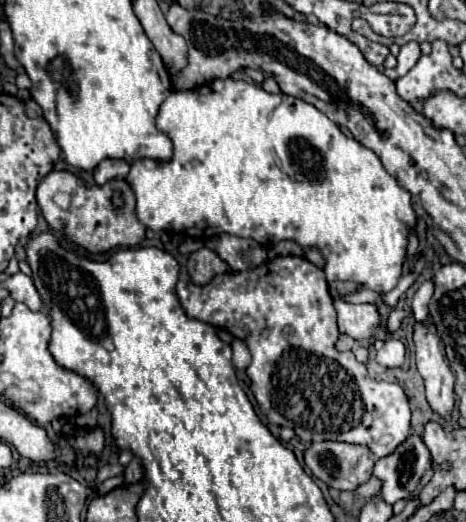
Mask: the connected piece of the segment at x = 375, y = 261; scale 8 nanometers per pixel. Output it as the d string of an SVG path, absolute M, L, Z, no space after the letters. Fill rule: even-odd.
M229 77L226 80L212 80L210 84L204 84L194 90L172 92L160 106L160 112L156 116L156 126L172 141L172 158L164 160L164 162L140 158L140 160L132 162L130 176L128 176L128 182L132 184L132 190L136 194L136 216L146 228L170 230L170 232L188 234L194 238L208 238L208 236L214 236L216 232L228 232L228 234L242 236L242 238L254 238L256 242L260 242L264 246L266 246L266 242L276 244L278 240L296 240L302 248L318 246L322 250L322 256L326 258L324 272L326 272L328 282L332 282L336 278L338 280L352 280L352 282L358 282L360 286L376 290L380 294L390 292L398 284L398 280L402 276L402 264L406 258L408 230L414 228L414 224L416 224L416 214L412 210L410 194L406 190L402 190L398 186L398 182L384 170L380 158L372 150L366 150L360 142L356 142L354 138L348 138L326 114L316 110L312 104L308 104L300 98L294 98L294 96L286 96L283 93L268 94L256 84L248 84L244 80L232 80L232 77Z

